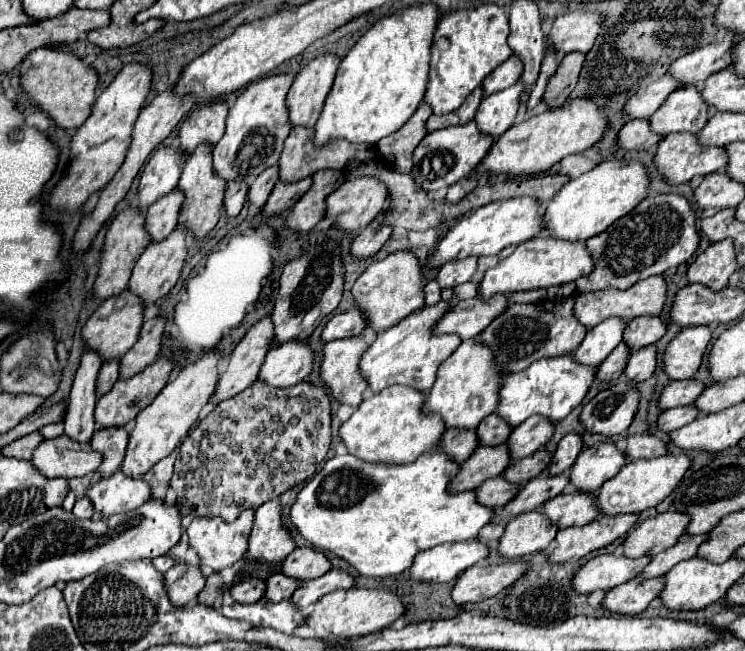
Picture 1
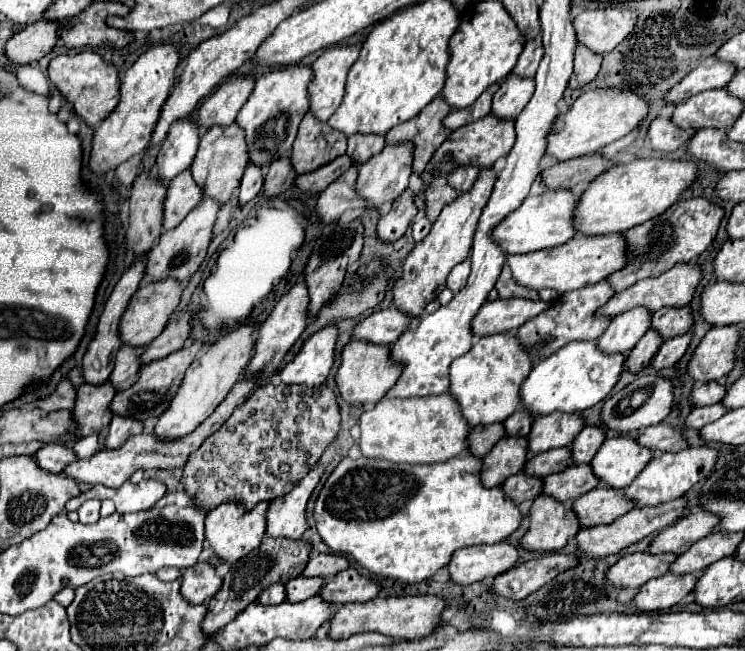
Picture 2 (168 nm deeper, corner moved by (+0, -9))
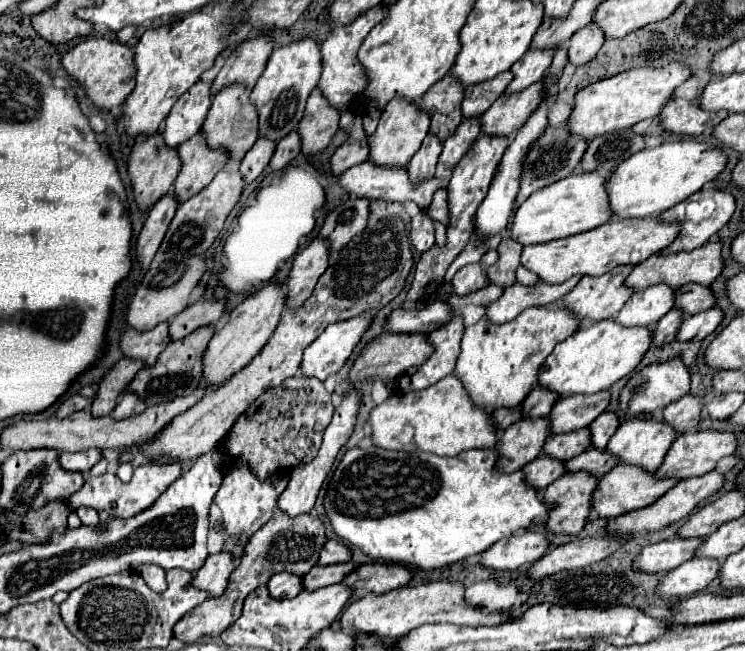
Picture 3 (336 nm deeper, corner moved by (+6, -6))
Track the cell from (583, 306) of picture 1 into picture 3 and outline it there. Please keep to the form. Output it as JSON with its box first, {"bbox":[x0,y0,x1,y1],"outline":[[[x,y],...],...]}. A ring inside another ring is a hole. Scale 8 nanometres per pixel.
{"bbox":[626,240,722,290],"outline":[[[710,240],[704,246],[692,250],[692,252],[676,252],[676,254],[668,254],[668,256],[660,256],[654,254],[648,260],[640,262],[638,266],[634,266],[634,270],[630,272],[630,276],[626,278],[626,286],[632,290],[644,290],[650,288],[654,284],[668,284],[670,288],[680,288],[686,284],[702,284],[708,286],[710,282],[714,282],[714,278],[722,272],[722,256],[720,256],[720,244]]]}

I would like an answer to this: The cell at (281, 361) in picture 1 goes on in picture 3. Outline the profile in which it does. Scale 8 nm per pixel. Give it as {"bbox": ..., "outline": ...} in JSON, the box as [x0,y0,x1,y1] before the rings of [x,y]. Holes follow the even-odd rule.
{"bbox":[300,314,370,380],"outline":[[[360,314],[356,318],[330,324],[306,350],[300,366],[302,376],[314,376],[318,380],[326,380],[330,374],[336,374],[352,348],[358,344],[360,336],[370,324],[370,314]]]}

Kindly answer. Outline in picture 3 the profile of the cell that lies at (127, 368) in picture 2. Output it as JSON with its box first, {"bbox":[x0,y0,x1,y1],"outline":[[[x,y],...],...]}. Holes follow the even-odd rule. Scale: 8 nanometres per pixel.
{"bbox":[120,322,168,368],"outline":[[[162,322],[148,332],[136,332],[132,328],[126,328],[126,332],[120,338],[122,354],[126,358],[142,360],[144,368],[152,366],[166,346],[168,346],[168,322]]]}

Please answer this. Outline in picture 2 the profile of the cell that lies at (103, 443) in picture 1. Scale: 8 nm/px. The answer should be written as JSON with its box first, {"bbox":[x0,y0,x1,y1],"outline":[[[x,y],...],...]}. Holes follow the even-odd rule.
{"bbox":[106,415,144,449],"outline":[[[114,415],[110,421],[110,433],[106,437],[106,449],[118,449],[132,435],[142,433],[144,423],[138,419],[126,419],[122,415]]]}

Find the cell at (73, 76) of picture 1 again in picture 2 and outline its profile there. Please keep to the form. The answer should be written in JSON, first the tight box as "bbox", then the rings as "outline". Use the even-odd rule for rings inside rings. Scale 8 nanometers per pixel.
{"bbox":[48,51,120,127],"outline":[[[82,51],[76,55],[60,55],[50,61],[48,67],[50,81],[64,93],[66,101],[74,107],[74,111],[86,121],[86,125],[96,127],[100,121],[104,121],[110,111],[118,105],[120,99],[120,75],[116,65],[110,61],[104,61],[102,55],[96,51]]]}

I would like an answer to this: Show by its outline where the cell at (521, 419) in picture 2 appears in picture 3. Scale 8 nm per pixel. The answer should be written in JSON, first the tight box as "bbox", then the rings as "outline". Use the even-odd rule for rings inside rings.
{"bbox":[522,388,556,418],"outline":[[[532,388],[532,392],[522,402],[522,418],[546,418],[548,408],[556,402],[556,396],[548,396],[544,388]]]}

